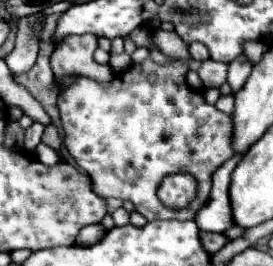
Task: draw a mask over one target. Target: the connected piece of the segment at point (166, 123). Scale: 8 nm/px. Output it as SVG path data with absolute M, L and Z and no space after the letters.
M158 30L158 32L152 32L152 40L157 45L158 49L162 51L169 61L163 65L155 63L151 57L140 63L133 63L122 74L116 74L112 78L112 82L108 84L98 84L86 76L76 76L76 80L68 86L62 88L62 92L58 94L58 108L60 108L60 116L62 116L62 128L64 128L64 144L70 152L70 156L76 160L76 164L88 172L88 176L92 178L92 186L94 186L94 192L102 198L120 198L120 200L130 200L136 208L136 212L140 212L148 222L152 220L194 220L196 218L196 212L200 210L200 206L188 206L184 210L168 210L156 196L156 188L160 184L160 180L166 176L166 174L176 174L176 172L188 172L192 176L196 176L198 180L198 186L202 186L202 202L208 200L208 194L210 194L210 188L212 188L212 174L216 172L216 168L220 168L228 158L234 156L232 152L232 146L230 146L230 138L232 138L232 120L230 116L226 116L224 112L220 112L216 106L210 106L206 104L202 98L200 98L200 92L198 90L192 90L186 83L186 76L189 71L186 63L190 58L188 46L178 38L176 32L166 32L166 30Z

